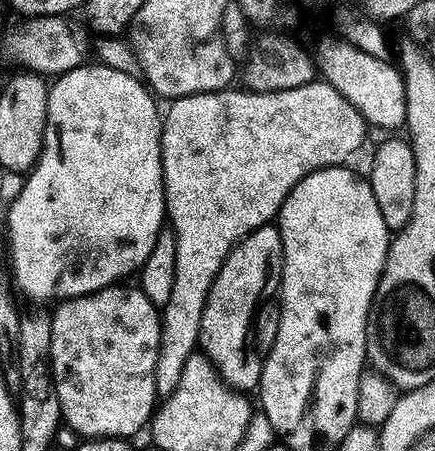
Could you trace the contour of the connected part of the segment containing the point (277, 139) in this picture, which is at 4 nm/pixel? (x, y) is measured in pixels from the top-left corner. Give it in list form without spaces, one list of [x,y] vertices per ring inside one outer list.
[[[322,82],[305,84],[302,88],[296,88],[290,92],[250,92],[240,90],[226,90],[223,92],[212,92],[207,96],[188,96],[186,99],[174,101],[170,105],[170,112],[164,121],[164,132],[161,138],[161,157],[163,158],[163,170],[165,171],[165,210],[167,213],[168,227],[175,234],[177,243],[177,265],[175,266],[175,288],[171,290],[171,302],[163,309],[161,321],[161,353],[157,363],[157,395],[168,398],[180,384],[186,379],[185,367],[189,359],[198,349],[201,336],[201,315],[205,309],[205,300],[209,297],[209,291],[213,283],[217,281],[217,275],[221,273],[221,267],[225,265],[225,259],[232,254],[234,248],[241,241],[246,240],[250,234],[260,228],[268,228],[280,217],[281,208],[287,202],[287,198],[303,182],[305,176],[317,172],[320,168],[332,168],[342,165],[348,156],[353,156],[365,144],[365,120],[361,112],[341,92],[328,88]]]

